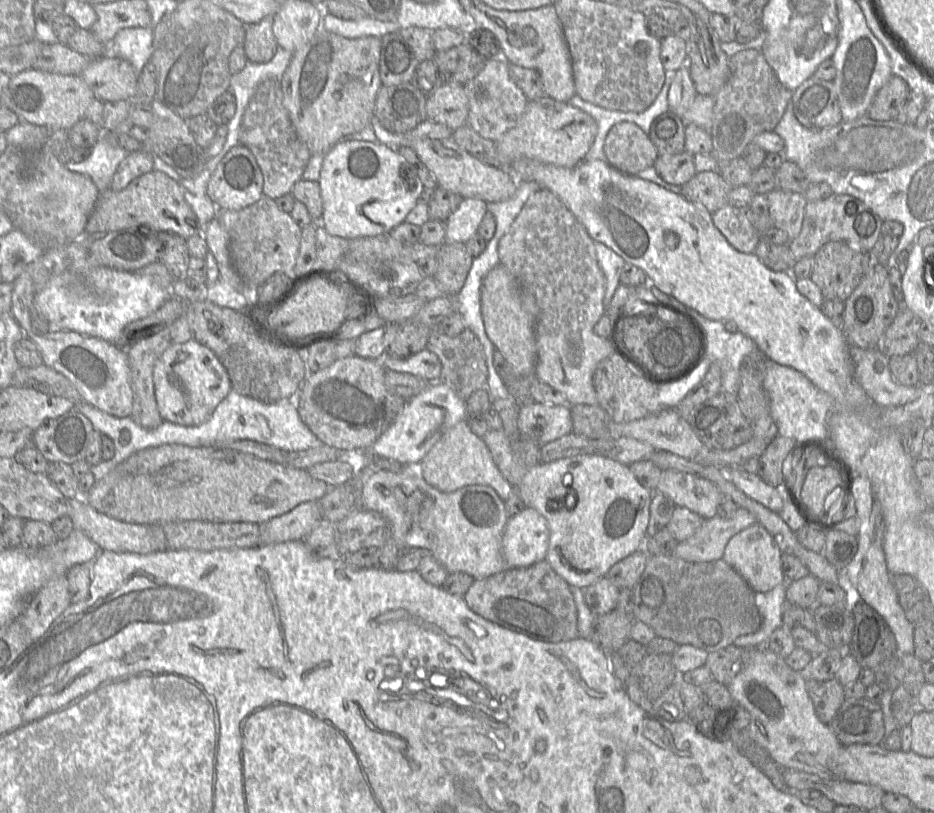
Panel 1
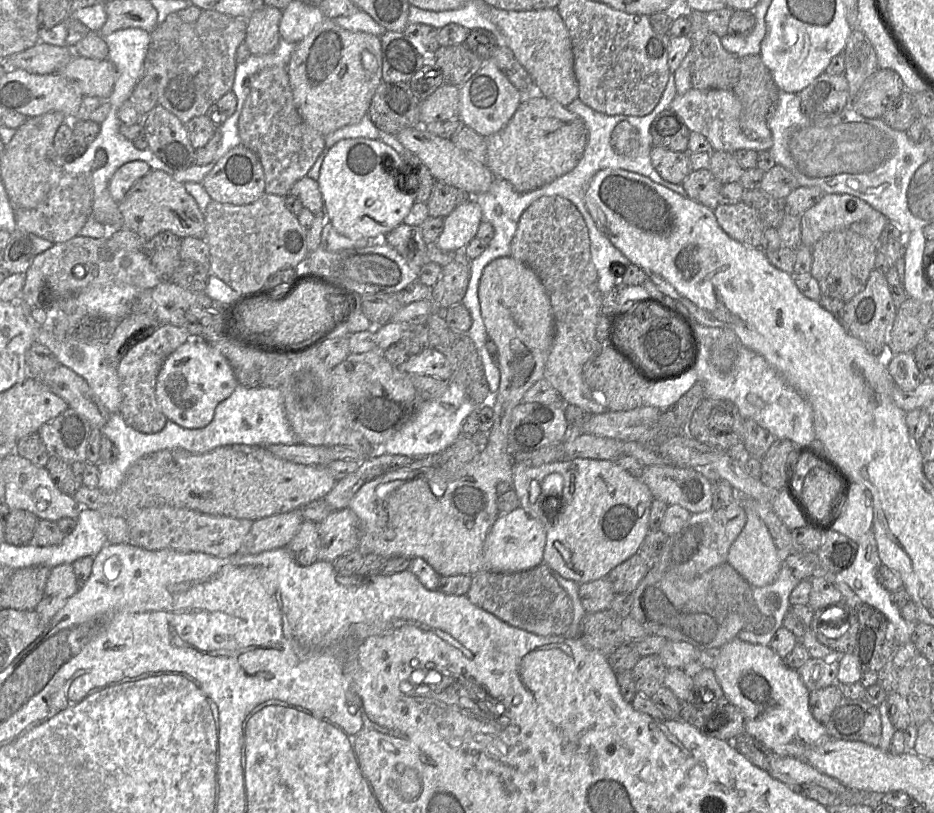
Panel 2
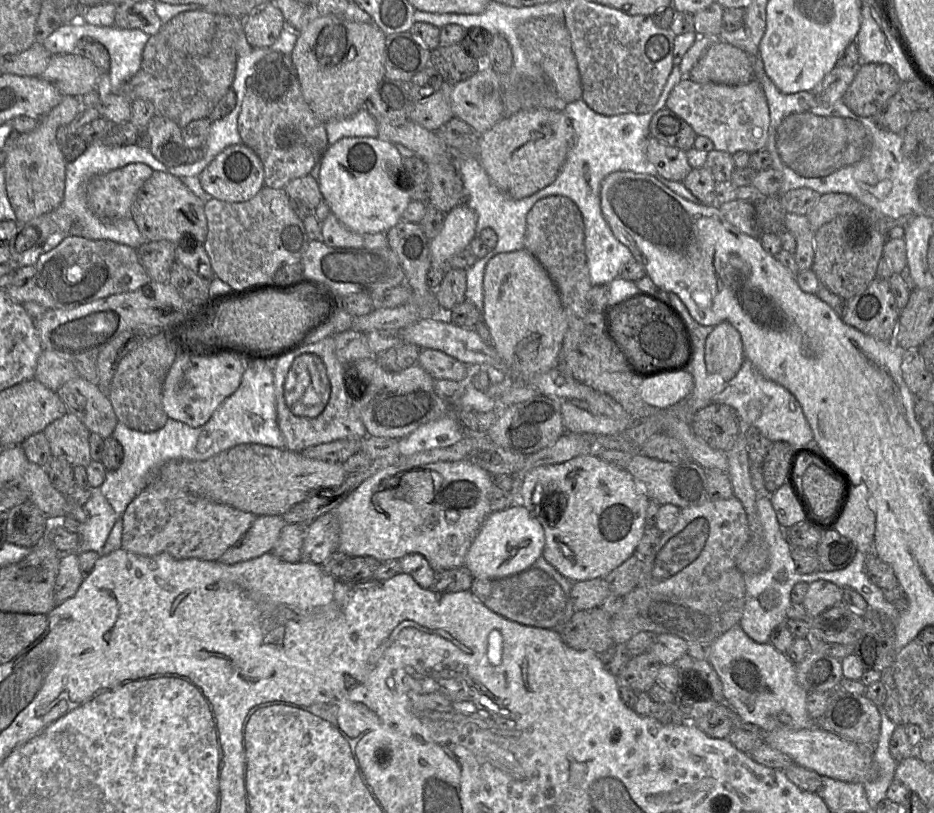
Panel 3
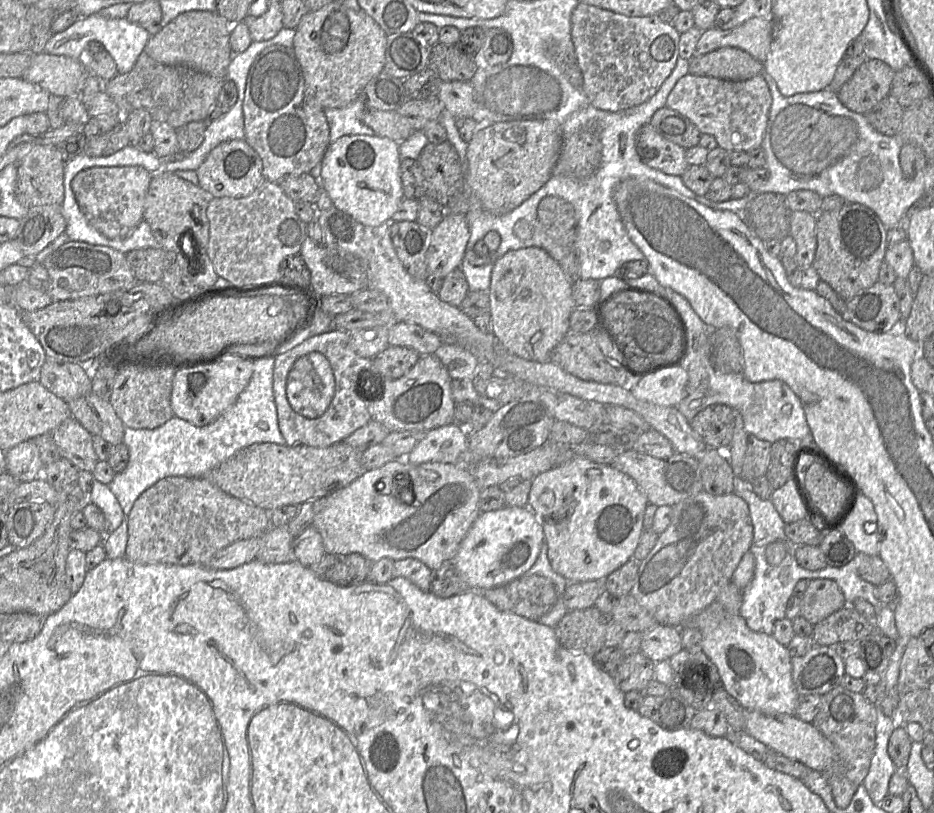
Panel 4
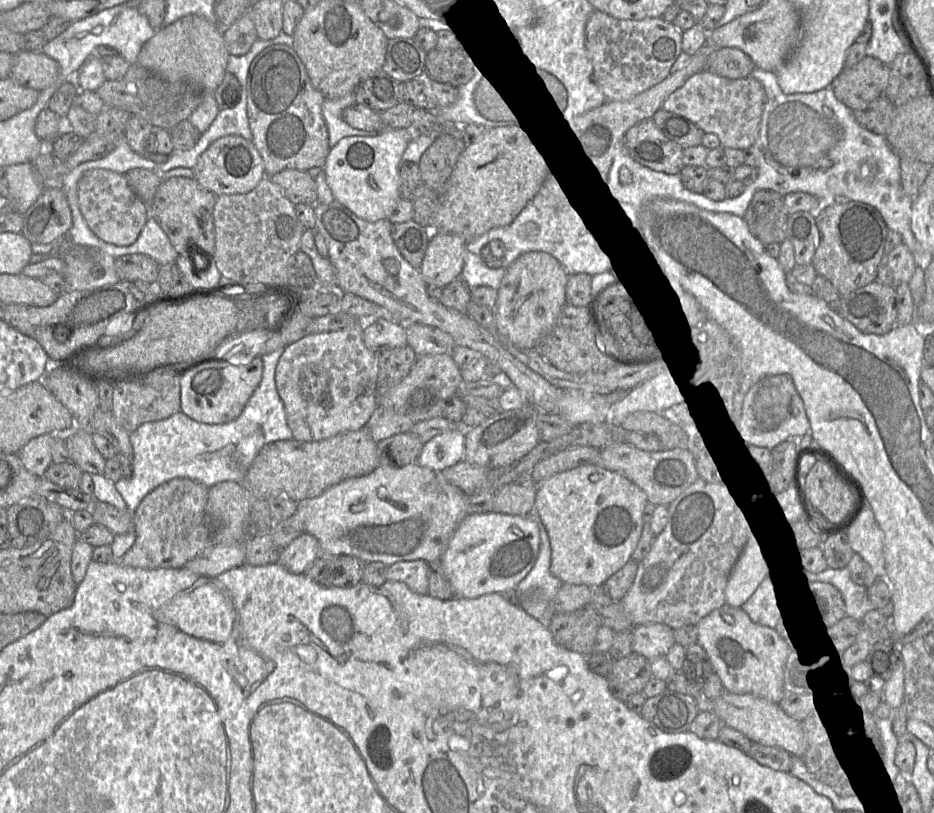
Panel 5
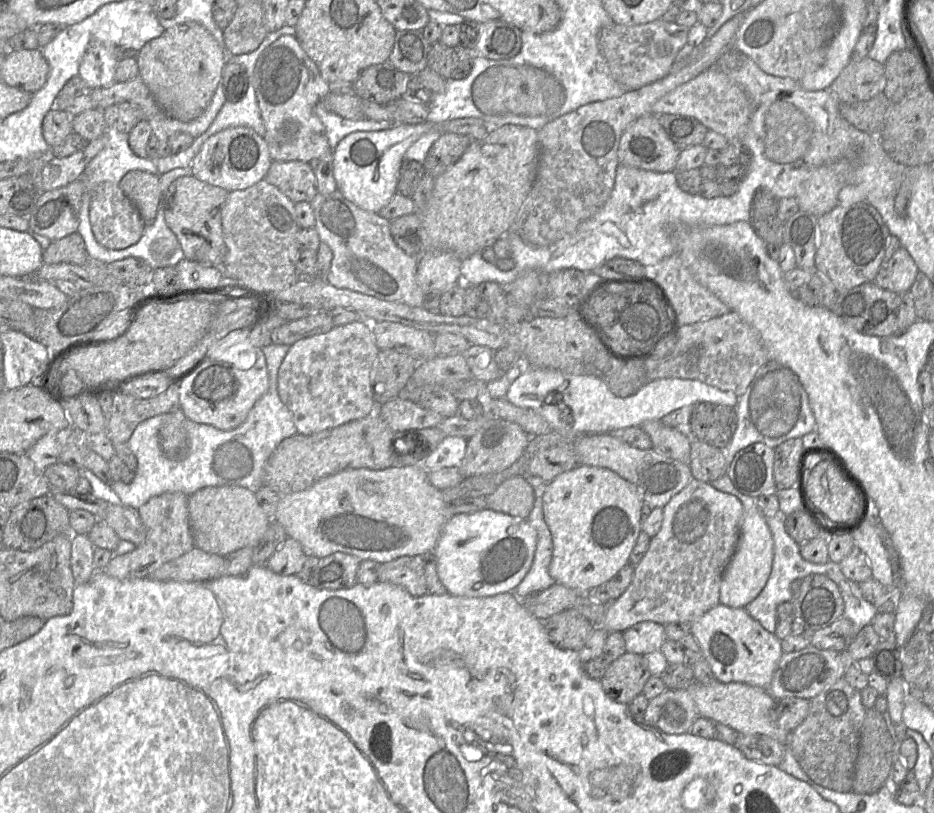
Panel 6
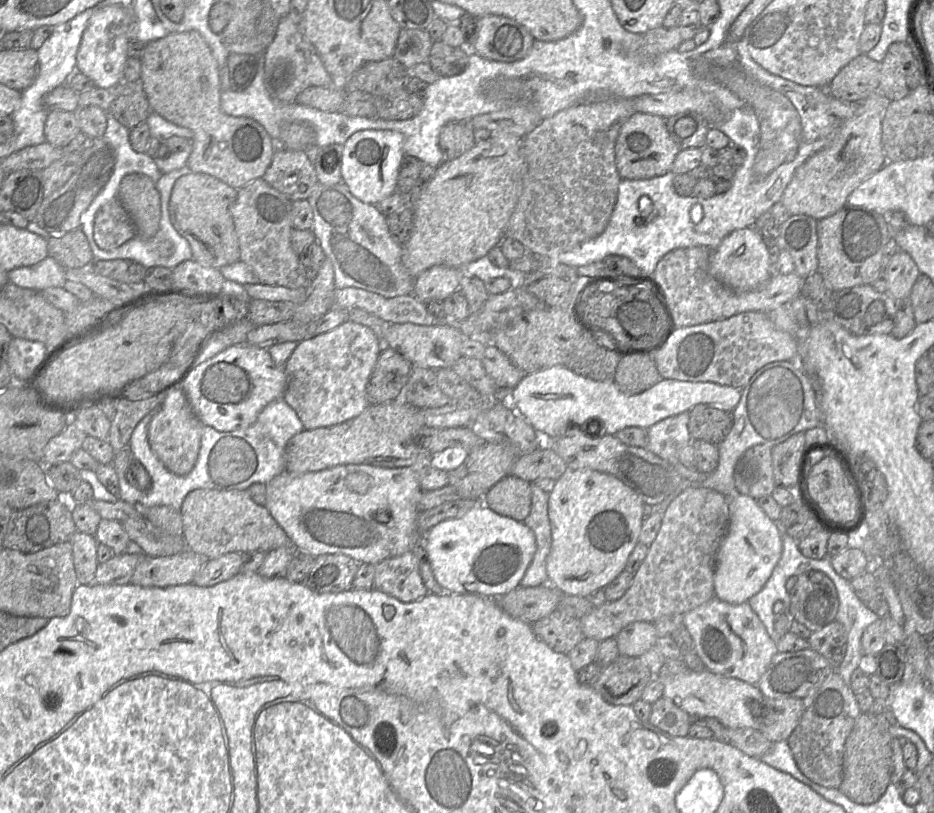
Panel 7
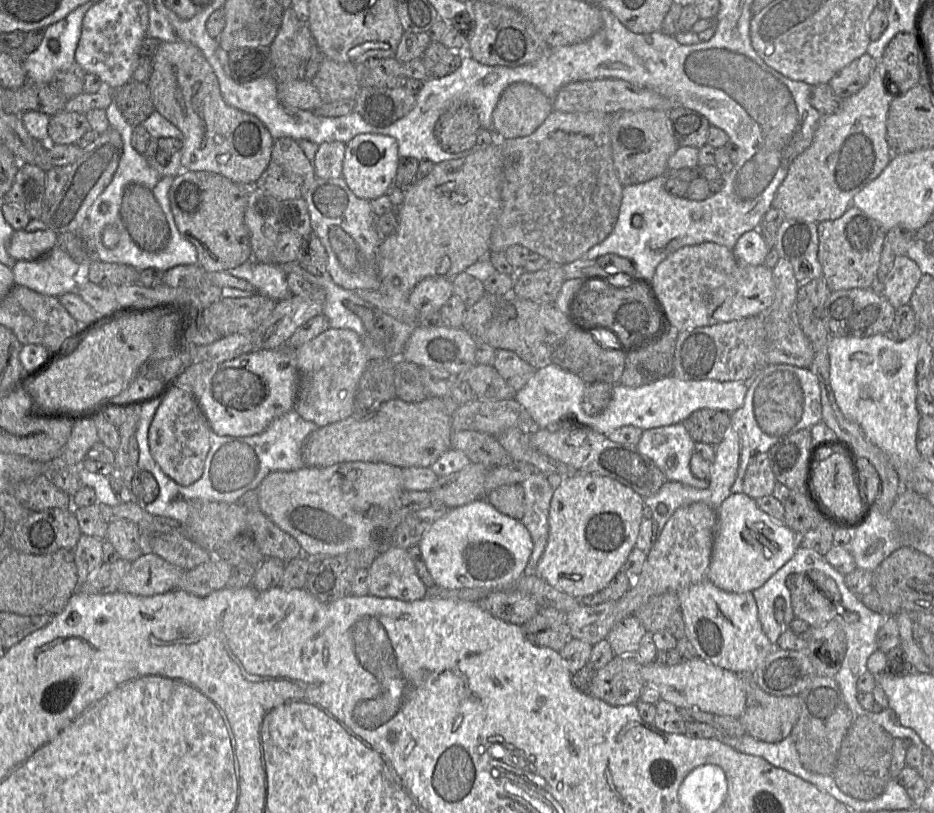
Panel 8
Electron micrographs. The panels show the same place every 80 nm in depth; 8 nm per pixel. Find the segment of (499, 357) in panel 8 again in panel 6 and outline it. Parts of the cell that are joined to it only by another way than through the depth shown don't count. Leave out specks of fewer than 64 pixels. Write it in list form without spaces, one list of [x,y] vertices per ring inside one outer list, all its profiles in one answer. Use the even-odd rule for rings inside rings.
[[[471,345],[461,355],[465,358],[474,379],[487,384],[504,374],[495,361],[495,351],[488,347]]]

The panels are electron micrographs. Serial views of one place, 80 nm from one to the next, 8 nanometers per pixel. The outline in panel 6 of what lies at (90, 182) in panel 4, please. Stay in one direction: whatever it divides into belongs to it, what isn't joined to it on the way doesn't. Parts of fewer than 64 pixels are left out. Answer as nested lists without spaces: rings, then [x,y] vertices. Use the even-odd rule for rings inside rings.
[[[103,182],[92,190],[89,219],[96,241],[110,250],[127,248],[141,238],[145,223],[136,207],[124,195],[119,184]]]

